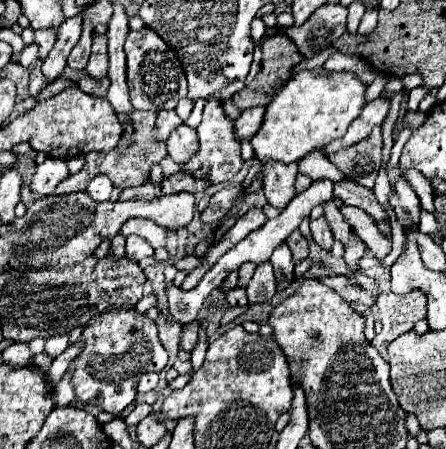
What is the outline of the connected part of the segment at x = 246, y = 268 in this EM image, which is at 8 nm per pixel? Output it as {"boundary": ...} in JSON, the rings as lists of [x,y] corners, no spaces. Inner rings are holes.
{"boundary":[[[246,262],[239,268],[238,270],[238,283],[237,286],[240,288],[246,289],[254,272],[256,269],[257,265],[251,263],[251,262]]]}

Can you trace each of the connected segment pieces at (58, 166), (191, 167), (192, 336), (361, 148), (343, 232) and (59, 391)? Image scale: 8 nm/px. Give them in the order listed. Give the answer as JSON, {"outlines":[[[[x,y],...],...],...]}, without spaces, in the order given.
{"outlines":[[[[47,158],[43,164],[37,166],[37,172],[31,180],[31,190],[41,196],[49,196],[55,190],[55,186],[59,186],[59,182],[63,182],[63,178],[67,176],[69,176],[69,168],[65,160]]],[[[211,98],[207,104],[205,104],[205,110],[203,110],[203,122],[199,124],[197,128],[197,134],[199,134],[199,152],[197,156],[193,156],[185,166],[179,166],[175,162],[171,162],[171,158],[167,156],[165,160],[161,160],[161,166],[163,166],[163,174],[165,176],[171,176],[175,172],[189,172],[191,176],[195,178],[205,178],[209,184],[221,184],[221,182],[229,182],[243,166],[243,158],[241,158],[241,146],[239,146],[239,140],[235,138],[233,134],[233,122],[227,118],[223,106],[219,100]]],[[[191,322],[185,326],[183,334],[181,334],[181,348],[191,352],[197,344],[197,328],[199,328],[199,322]]],[[[381,126],[373,128],[367,138],[351,148],[343,148],[329,160],[353,182],[373,188],[381,168]]],[[[333,200],[325,204],[325,218],[329,220],[329,226],[335,234],[335,240],[339,240],[343,246],[347,246],[353,238],[353,230],[351,230],[351,224],[339,212],[339,208],[333,204]]],[[[70,363],[67,372],[53,389],[53,402],[56,407],[65,407],[75,400],[75,391],[71,383],[71,378],[75,370],[75,365]]]]}

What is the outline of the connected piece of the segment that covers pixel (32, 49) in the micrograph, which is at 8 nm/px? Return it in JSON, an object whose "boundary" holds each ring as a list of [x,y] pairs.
{"boundary":[[[35,44],[25,46],[25,50],[19,56],[19,64],[31,72],[35,68],[35,62],[37,62],[37,46]]]}

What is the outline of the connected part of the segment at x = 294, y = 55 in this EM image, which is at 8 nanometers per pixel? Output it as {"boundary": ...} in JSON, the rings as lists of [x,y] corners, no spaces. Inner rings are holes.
{"boundary":[[[273,34],[263,40],[261,72],[249,86],[235,94],[235,106],[247,110],[253,106],[267,106],[275,92],[291,78],[291,70],[303,60],[291,38],[285,34]]]}

